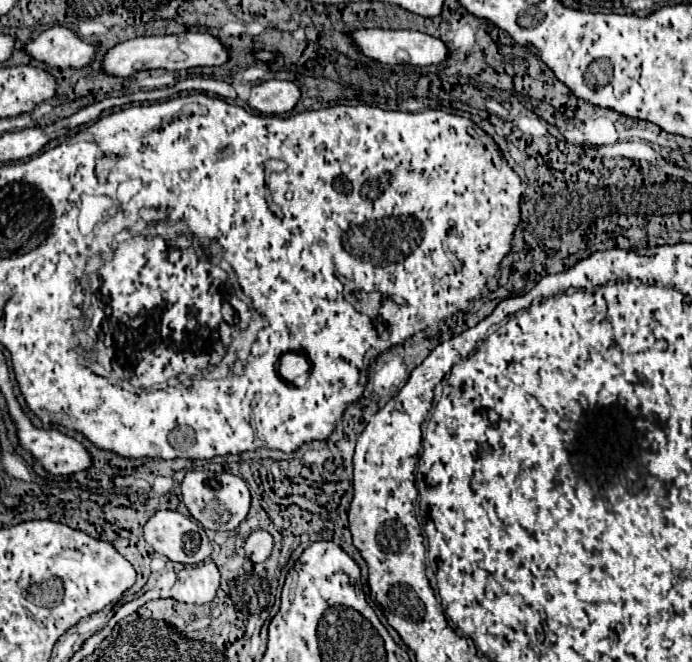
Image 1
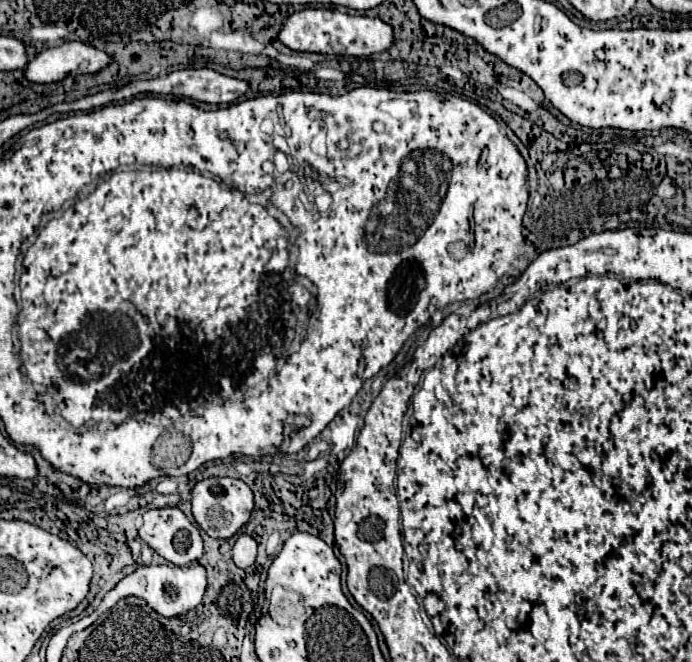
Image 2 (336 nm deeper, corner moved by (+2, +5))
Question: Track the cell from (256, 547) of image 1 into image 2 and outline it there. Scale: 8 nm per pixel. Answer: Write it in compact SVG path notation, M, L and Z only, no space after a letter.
M242 534L238 540L236 540L236 544L234 544L234 548L232 548L232 560L234 560L234 564L238 566L238 568L248 568L248 566L252 566L254 564L254 560L256 560L256 540L252 538L252 536L246 536L246 534Z

